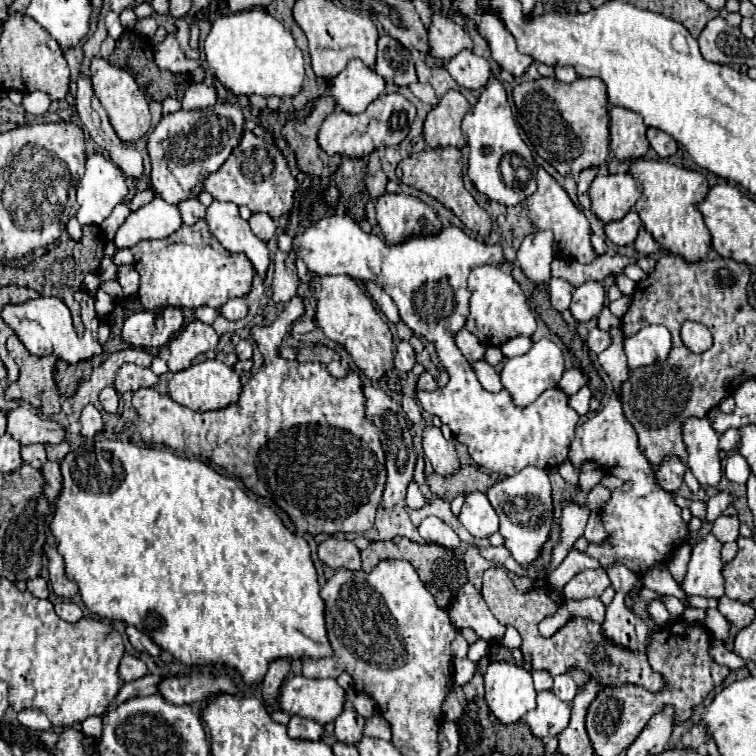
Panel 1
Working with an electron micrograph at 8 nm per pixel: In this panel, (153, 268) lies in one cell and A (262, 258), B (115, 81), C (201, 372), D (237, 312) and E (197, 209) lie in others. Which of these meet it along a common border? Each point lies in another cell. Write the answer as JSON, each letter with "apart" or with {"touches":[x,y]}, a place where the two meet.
{"A":{"touches":[228,249]},"B":"apart","C":"apart","D":{"touches":[231,297]},"E":{"touches":[194,223]}}

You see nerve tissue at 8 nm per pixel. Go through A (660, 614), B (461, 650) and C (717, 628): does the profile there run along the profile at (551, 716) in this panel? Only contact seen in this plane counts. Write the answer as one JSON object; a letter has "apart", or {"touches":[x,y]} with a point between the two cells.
{"A":"apart","B":"apart","C":"apart"}

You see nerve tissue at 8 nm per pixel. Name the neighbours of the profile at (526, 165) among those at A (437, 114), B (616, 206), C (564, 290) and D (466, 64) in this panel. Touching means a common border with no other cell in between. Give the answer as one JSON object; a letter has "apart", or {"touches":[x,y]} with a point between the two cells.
{"A":{"touches":[461,126]},"B":"apart","C":"apart","D":{"touches":[484,85]}}

